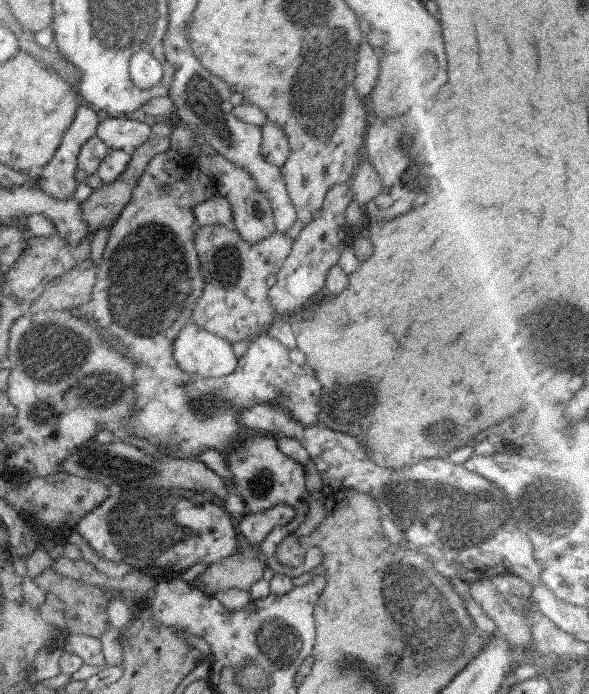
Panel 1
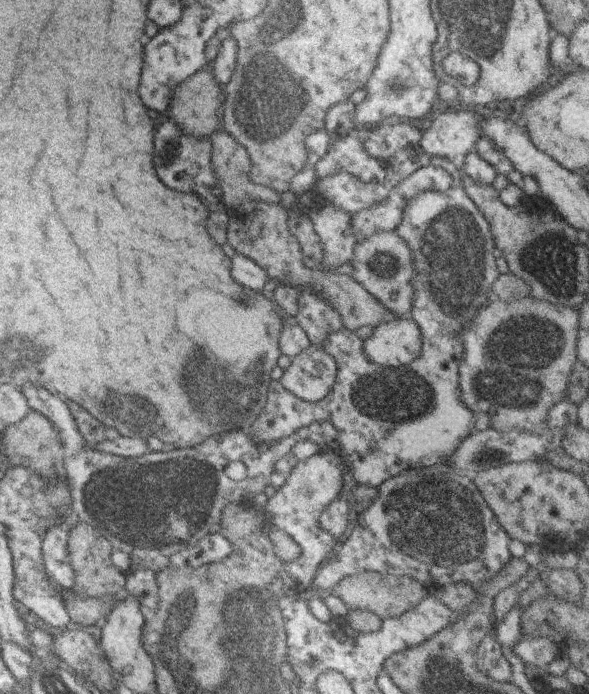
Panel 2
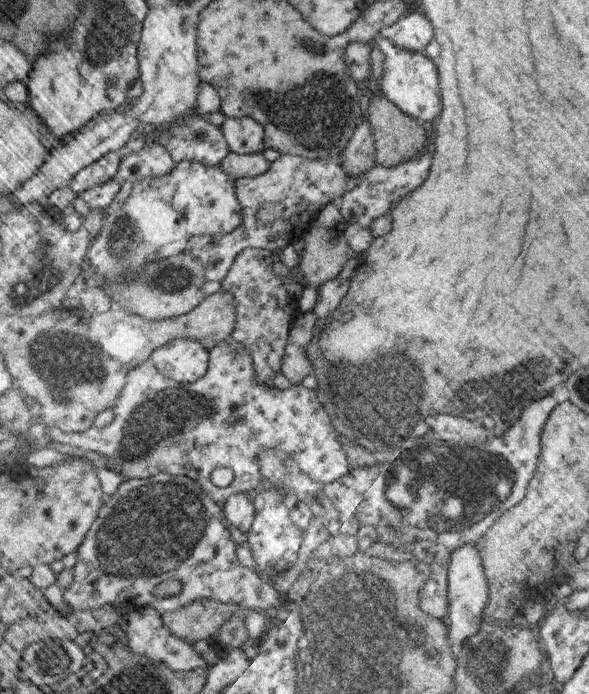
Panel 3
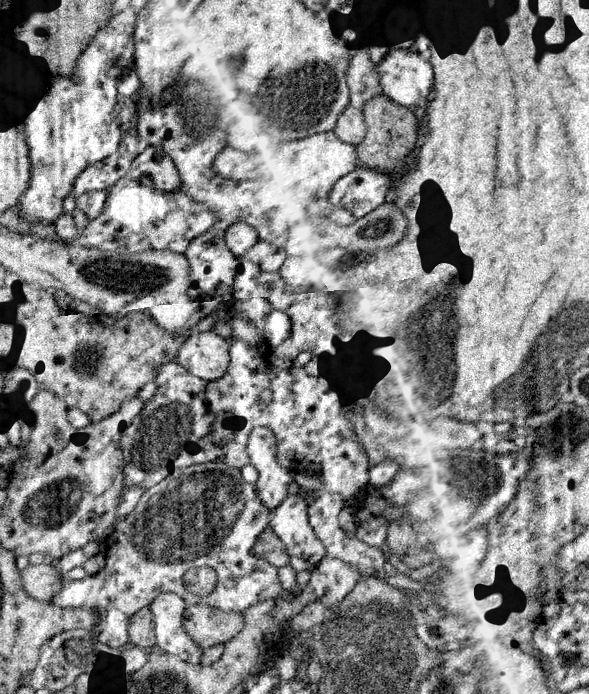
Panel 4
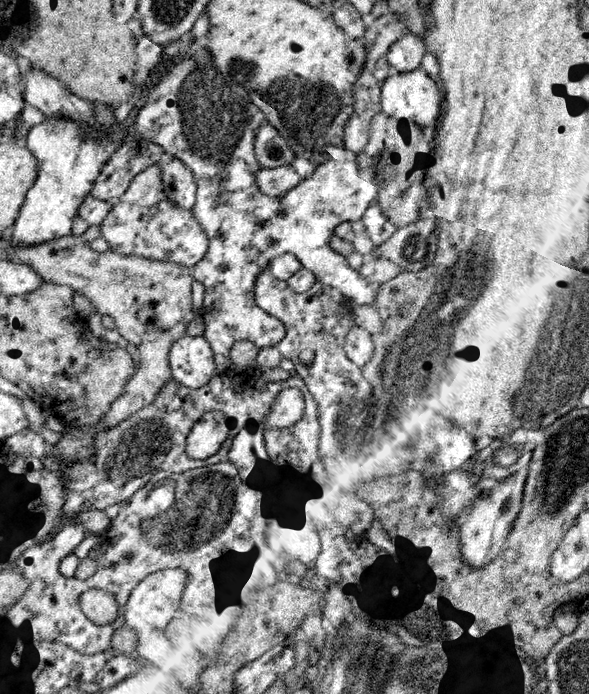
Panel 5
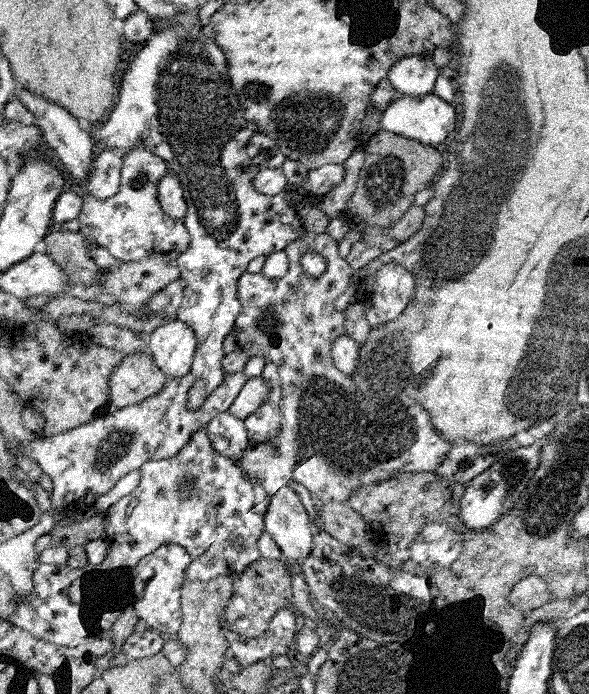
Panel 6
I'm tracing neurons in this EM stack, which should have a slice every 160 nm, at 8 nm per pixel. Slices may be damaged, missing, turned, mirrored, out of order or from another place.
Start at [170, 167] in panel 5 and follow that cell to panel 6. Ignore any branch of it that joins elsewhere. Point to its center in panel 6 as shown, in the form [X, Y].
[172, 198]

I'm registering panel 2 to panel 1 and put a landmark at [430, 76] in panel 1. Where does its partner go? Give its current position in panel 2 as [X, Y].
[151, 88]

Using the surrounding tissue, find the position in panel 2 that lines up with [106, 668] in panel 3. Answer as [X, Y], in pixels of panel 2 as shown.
[474, 655]

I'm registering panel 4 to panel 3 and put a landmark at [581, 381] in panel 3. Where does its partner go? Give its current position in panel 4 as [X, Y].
[584, 384]

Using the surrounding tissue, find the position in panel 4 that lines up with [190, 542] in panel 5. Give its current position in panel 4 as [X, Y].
[205, 536]

